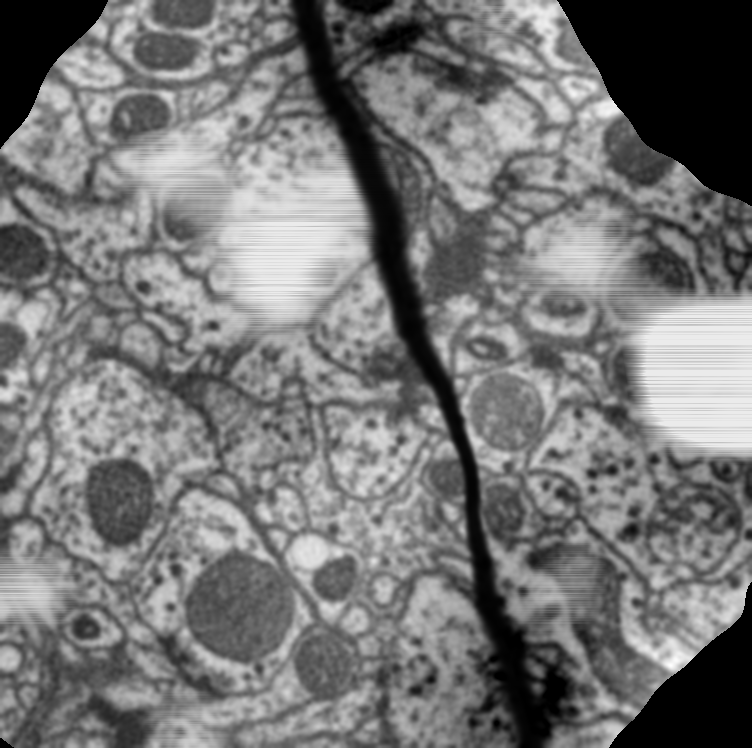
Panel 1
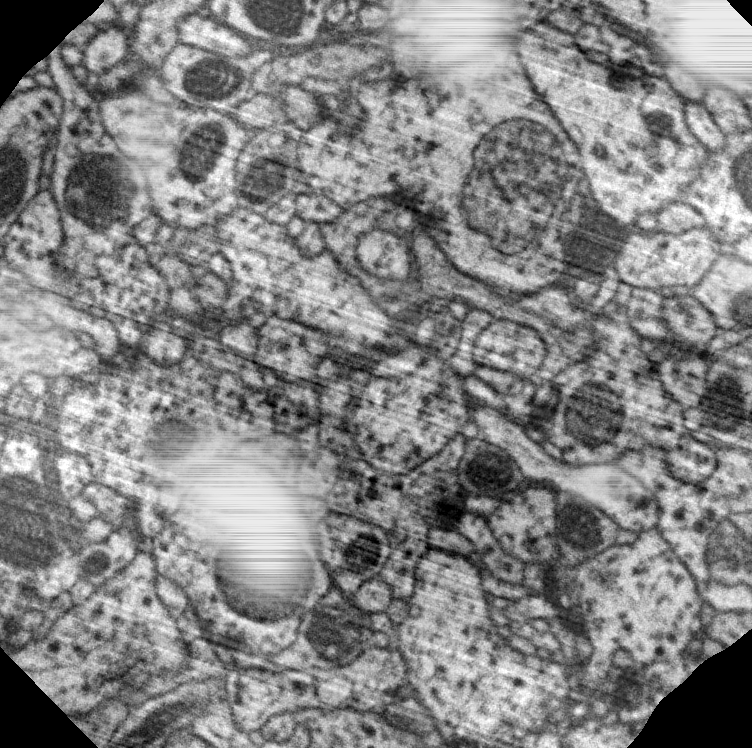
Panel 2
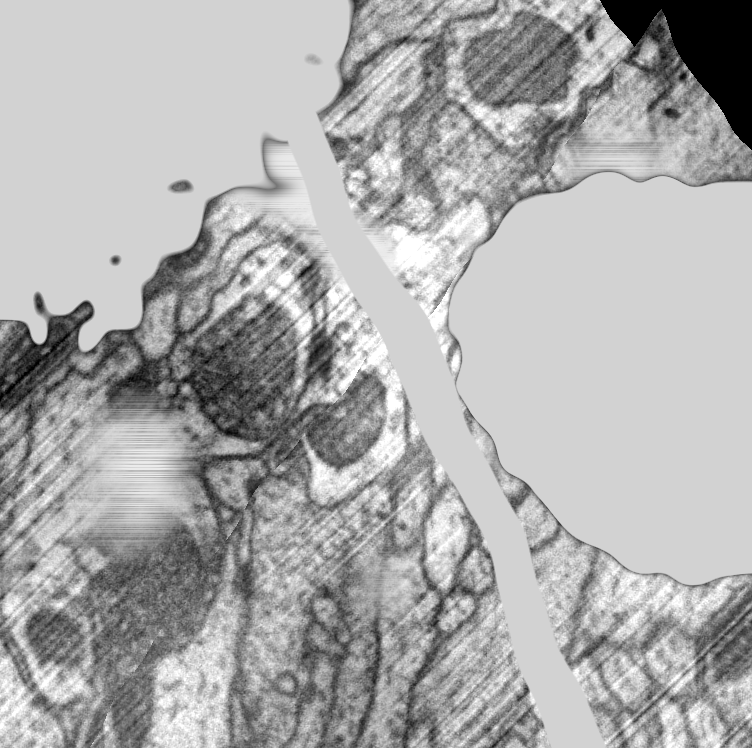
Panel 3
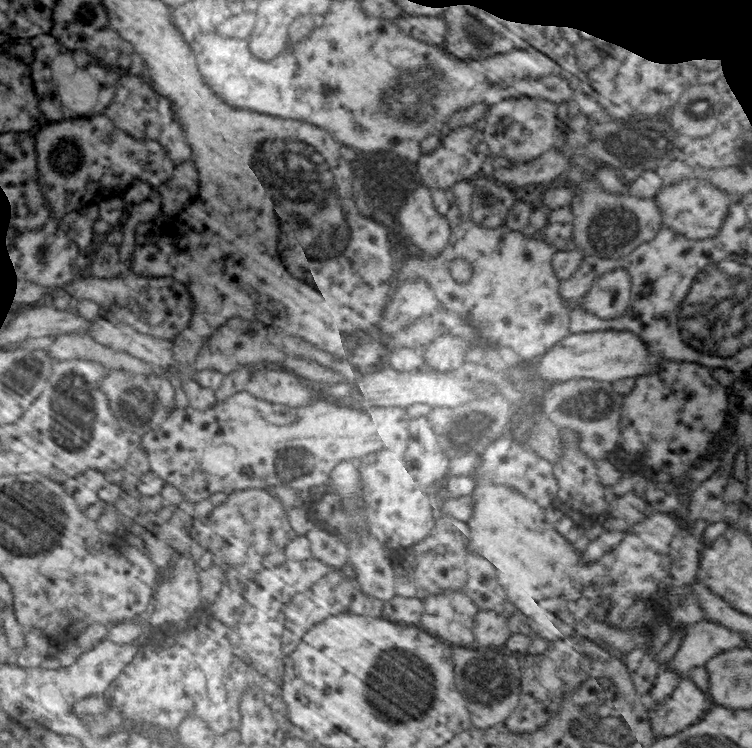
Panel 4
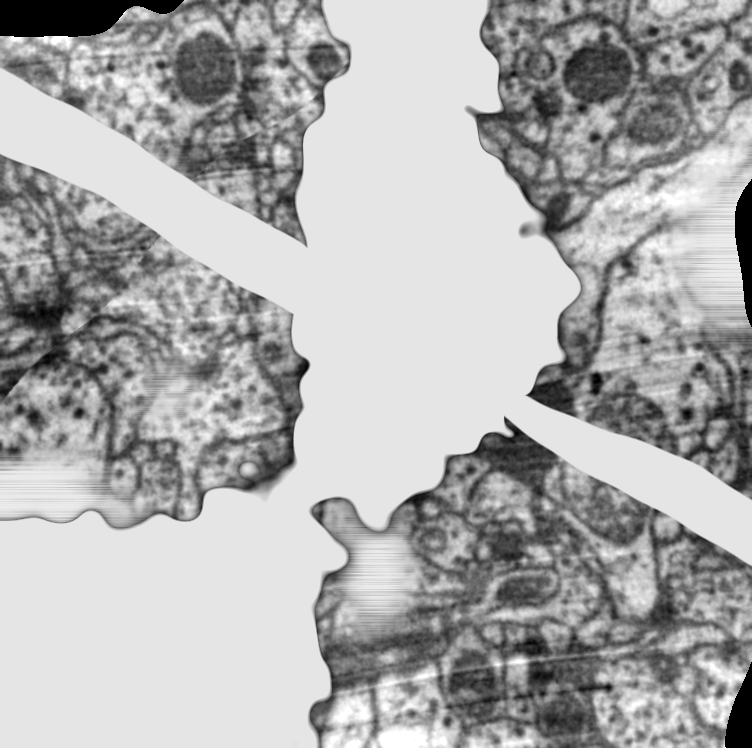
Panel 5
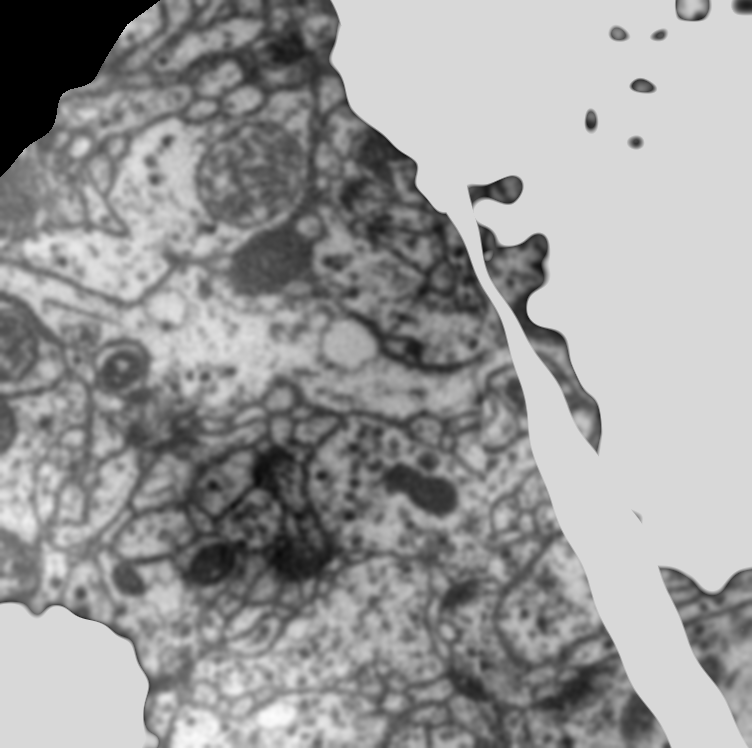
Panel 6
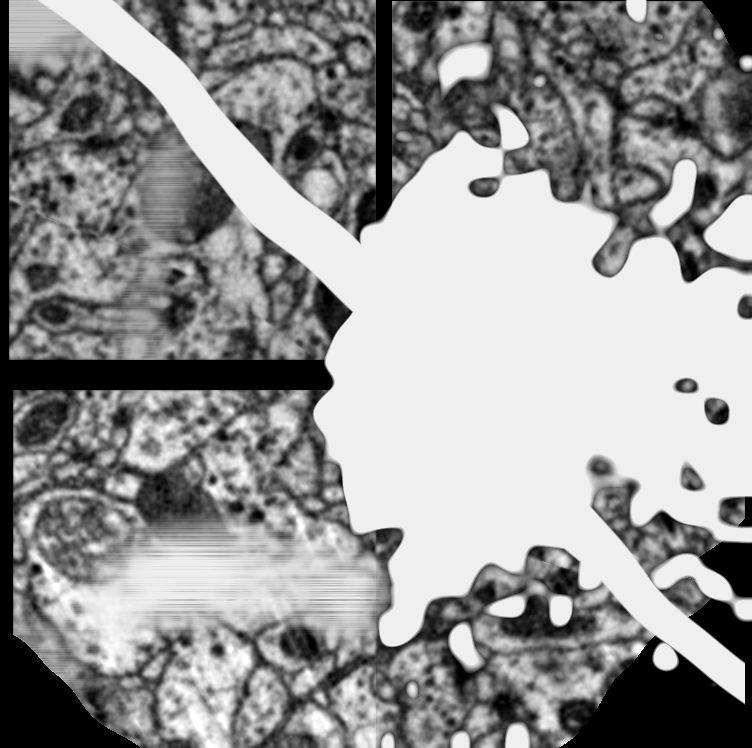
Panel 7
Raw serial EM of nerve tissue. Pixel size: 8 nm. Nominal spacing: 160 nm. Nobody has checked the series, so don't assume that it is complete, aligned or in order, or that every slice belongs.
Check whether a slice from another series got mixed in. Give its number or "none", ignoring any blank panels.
3

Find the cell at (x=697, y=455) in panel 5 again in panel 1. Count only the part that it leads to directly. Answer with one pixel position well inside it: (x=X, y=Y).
(x=557, y=111)

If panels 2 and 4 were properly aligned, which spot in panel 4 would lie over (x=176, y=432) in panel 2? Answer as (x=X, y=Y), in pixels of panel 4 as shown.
(x=241, y=643)

